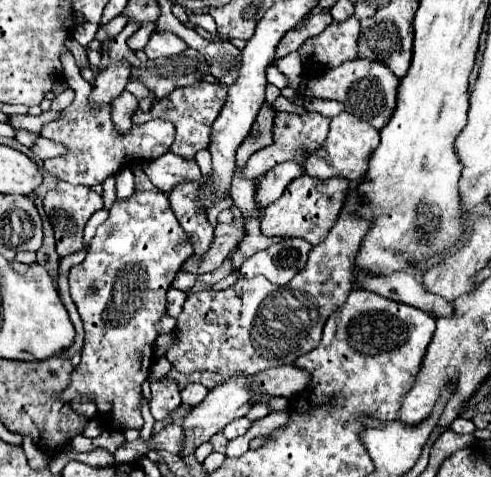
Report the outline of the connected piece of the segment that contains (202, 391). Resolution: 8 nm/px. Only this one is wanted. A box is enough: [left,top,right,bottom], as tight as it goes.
[180,383,208,407]

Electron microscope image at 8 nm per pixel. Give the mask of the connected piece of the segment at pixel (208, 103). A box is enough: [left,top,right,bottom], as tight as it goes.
[132,83,226,159]

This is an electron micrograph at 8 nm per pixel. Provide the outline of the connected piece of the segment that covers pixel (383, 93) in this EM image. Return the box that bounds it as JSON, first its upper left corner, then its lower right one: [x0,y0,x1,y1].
[300,59,398,129]

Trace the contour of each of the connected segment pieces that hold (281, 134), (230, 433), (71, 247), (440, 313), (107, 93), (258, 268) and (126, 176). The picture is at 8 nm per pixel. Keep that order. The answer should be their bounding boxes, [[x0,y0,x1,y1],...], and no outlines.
[[242,113,328,179],[222,417,250,439],[44,183,102,257],[356,271,454,317],[90,61,130,107],[240,239,312,287],[115,167,134,199]]

